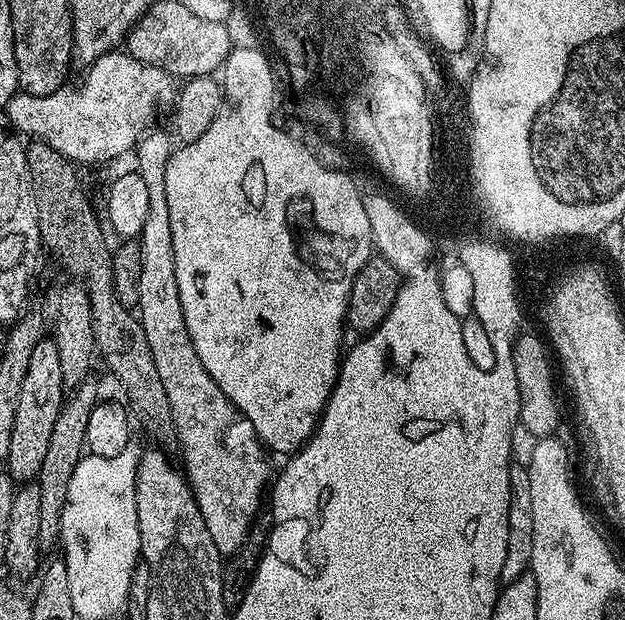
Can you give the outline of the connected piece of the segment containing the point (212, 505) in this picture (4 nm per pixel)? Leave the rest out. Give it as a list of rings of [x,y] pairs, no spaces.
[[[158,128],[150,129],[149,133],[137,143],[135,147],[135,170],[141,174],[143,181],[147,184],[148,199],[150,201],[150,211],[147,212],[147,220],[143,223],[143,228],[139,235],[139,241],[142,248],[142,271],[139,277],[138,286],[138,302],[135,310],[141,319],[141,327],[147,334],[147,341],[151,346],[151,354],[154,356],[156,371],[159,372],[160,383],[163,384],[163,389],[167,394],[167,400],[170,401],[171,420],[174,422],[174,435],[176,445],[181,445],[181,458],[185,461],[183,465],[183,473],[189,483],[189,487],[193,490],[193,495],[197,501],[199,512],[203,516],[203,524],[207,524],[207,532],[211,532],[211,540],[215,540],[215,548],[223,556],[232,556],[245,545],[246,539],[249,538],[251,531],[254,529],[253,521],[257,518],[257,509],[261,506],[261,497],[266,497],[267,487],[271,482],[271,474],[269,478],[269,462],[265,459],[265,450],[257,443],[258,427],[254,426],[253,420],[247,417],[244,412],[237,407],[228,396],[219,388],[219,384],[215,384],[215,380],[211,380],[211,376],[207,372],[207,368],[203,368],[203,360],[199,360],[199,354],[195,352],[195,344],[191,344],[191,336],[187,332],[187,320],[183,320],[183,304],[179,304],[179,284],[175,284],[175,248],[171,248],[171,212],[167,212],[167,188],[165,187],[165,172],[169,163],[169,156],[173,153],[174,143],[169,143],[169,138],[163,131]]]

